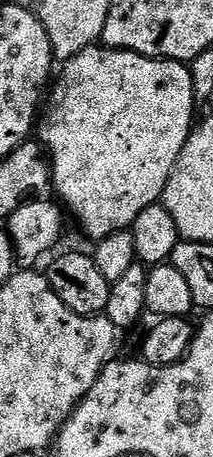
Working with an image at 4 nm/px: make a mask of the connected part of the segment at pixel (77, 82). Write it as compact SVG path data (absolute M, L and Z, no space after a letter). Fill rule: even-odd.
M101 44L88 46L83 52L75 55L71 61L64 63L60 70L61 79L58 82L56 79L52 83L51 93L48 95L47 105L44 107L43 117L39 122L39 134L41 130L39 141L47 151L47 157L51 163L51 186L54 191L57 189L58 196L56 195L56 197L59 199L60 205L72 217L73 214L77 217L77 222L87 237L93 238L92 240L100 240L117 234L121 230L129 230L133 225L135 216L139 216L139 212L143 212L143 208L158 205L162 201L167 180L179 160L179 152L183 152L185 141L188 140L195 125L195 117L193 118L195 99L191 72L188 65L183 62L170 62L163 58L148 58L130 50L110 50Z

